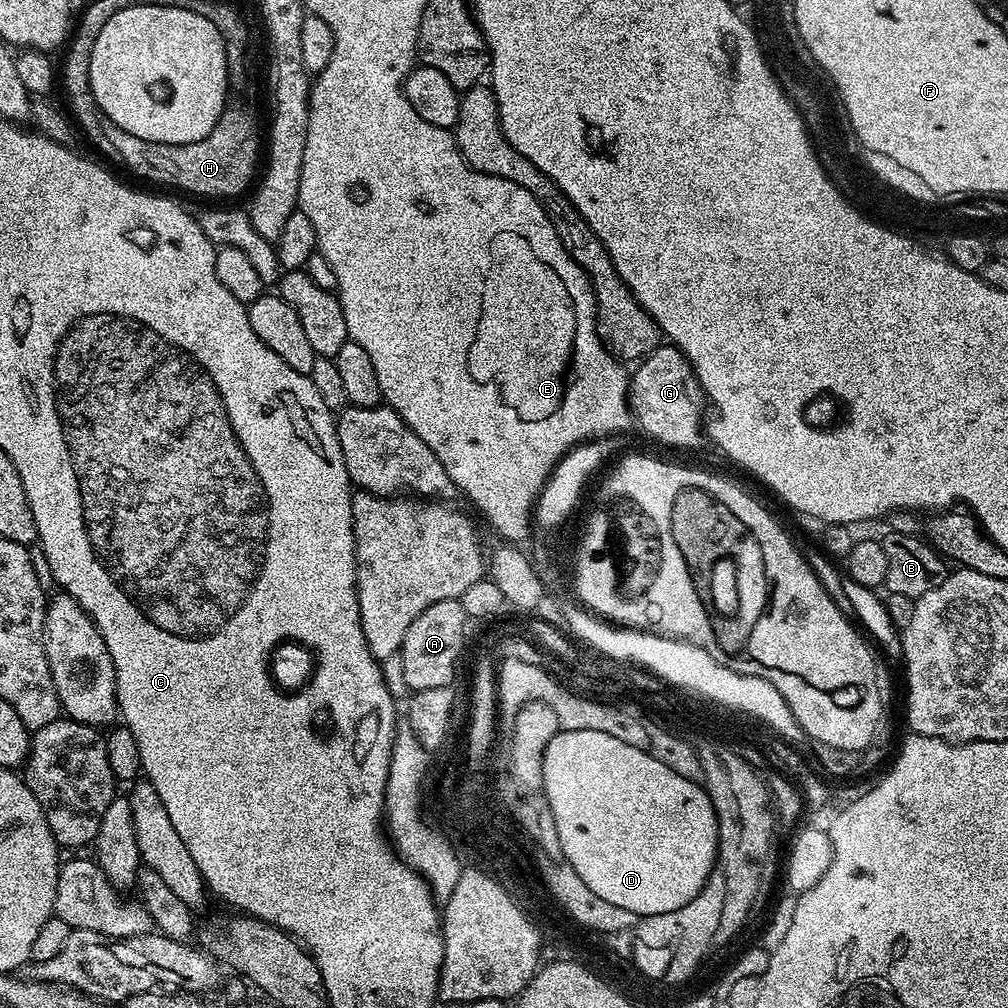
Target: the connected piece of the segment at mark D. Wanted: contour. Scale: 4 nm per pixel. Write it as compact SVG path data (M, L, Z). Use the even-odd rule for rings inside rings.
M563 730L557 731L557 736L543 745L544 758L544 785L542 793L549 802L553 818L557 822L558 842L562 844L563 859L606 902L613 904L621 913L633 912L636 918L650 915L662 915L667 911L678 910L694 898L705 883L708 876L718 864L717 852L719 850L719 822L716 820L715 808L712 799L706 790L695 780L676 774L658 758L652 757L648 750L637 748L635 743L610 738L610 734L598 734L598 730Z

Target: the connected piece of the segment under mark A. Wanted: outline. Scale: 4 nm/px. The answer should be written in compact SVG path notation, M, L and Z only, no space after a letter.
M459 600L434 602L434 606L426 606L426 610L422 610L422 614L410 622L410 630L406 630L399 652L405 682L413 693L432 690L434 684L441 684L444 680L453 682L457 679L456 663L464 652L464 624L468 623L469 618Z

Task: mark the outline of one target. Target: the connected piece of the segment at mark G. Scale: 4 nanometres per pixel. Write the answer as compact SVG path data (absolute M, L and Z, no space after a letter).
M667 342L661 343L635 368L628 381L628 406L635 427L640 427L645 432L641 433L657 445L696 448L700 443L705 443L706 397L690 362L679 348Z

